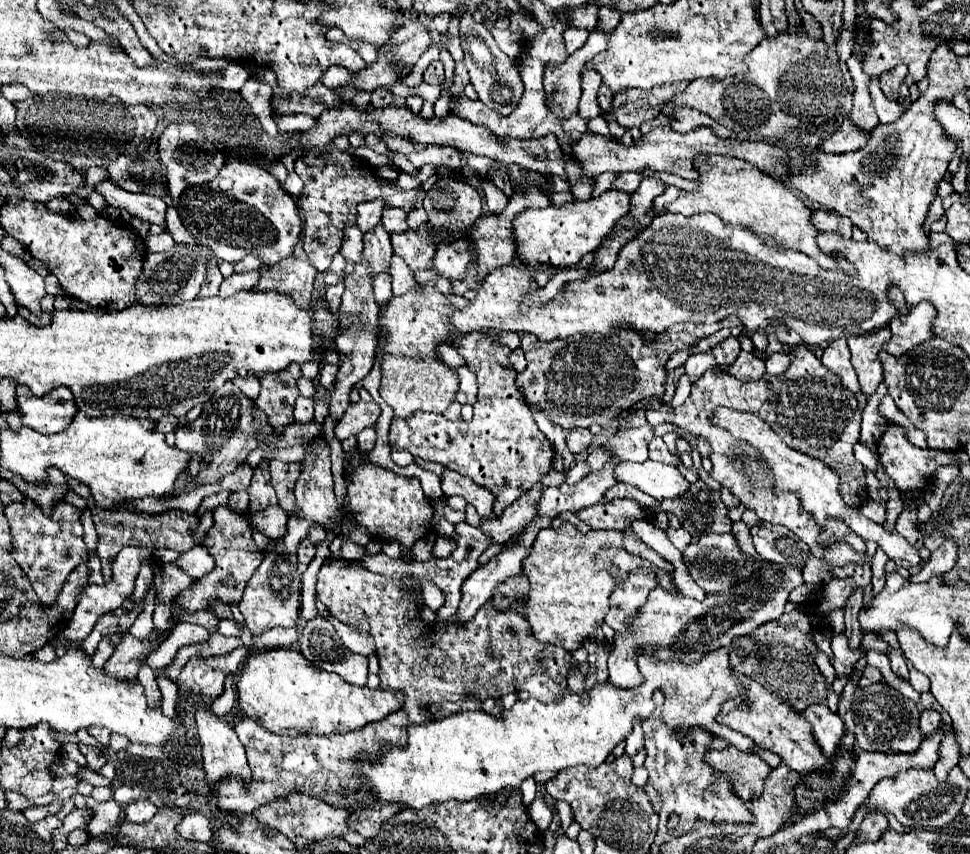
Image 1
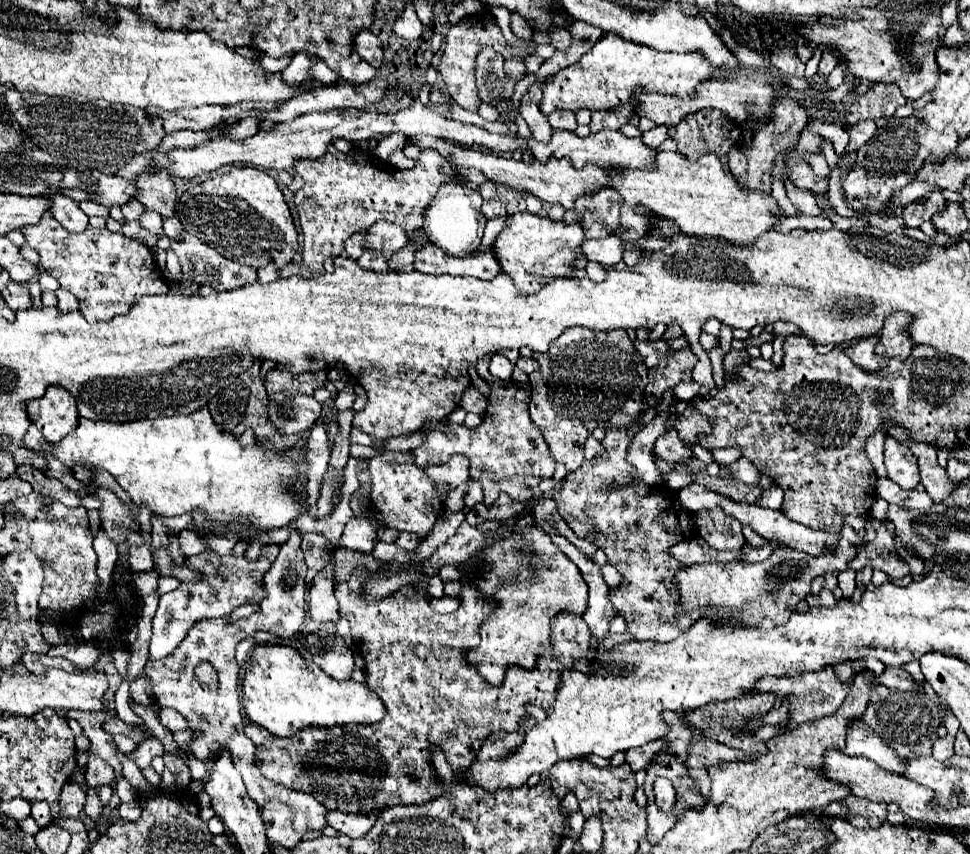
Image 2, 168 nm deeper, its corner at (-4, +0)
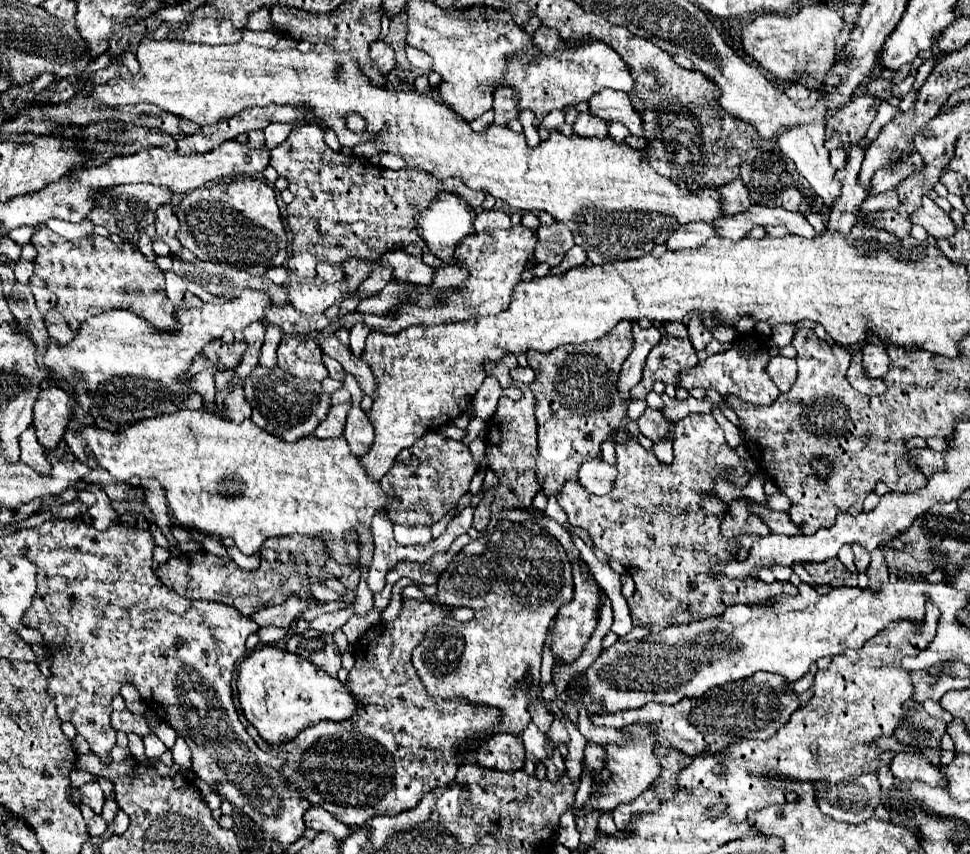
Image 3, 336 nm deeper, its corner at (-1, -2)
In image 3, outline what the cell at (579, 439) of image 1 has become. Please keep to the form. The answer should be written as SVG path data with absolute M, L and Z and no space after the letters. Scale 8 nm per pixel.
M591 458L579 468L579 484L593 494L607 494L613 486L613 478L617 478L615 466L607 464L603 458Z

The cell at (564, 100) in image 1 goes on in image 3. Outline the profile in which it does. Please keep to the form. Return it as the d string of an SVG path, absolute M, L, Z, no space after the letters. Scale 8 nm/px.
M553 110L547 118L543 118L543 122L539 124L539 136L541 140L549 138L551 132L555 132L561 124L565 124L565 112L563 110Z

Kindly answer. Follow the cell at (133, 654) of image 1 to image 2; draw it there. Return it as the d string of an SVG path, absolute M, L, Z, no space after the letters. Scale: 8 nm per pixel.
M264 546L256 562L248 562L246 558L240 558L242 566L238 566L238 558L234 560L232 556L218 556L216 552L210 552L210 550L196 556L196 558L206 558L204 566L200 568L202 582L180 584L174 592L160 596L160 604L152 620L154 634L150 640L150 660L158 660L174 652L174 648L184 640L186 632L192 628L194 622L202 618L230 616L230 612L242 604L260 604L266 598L262 576L268 572L276 556L278 556L278 546Z

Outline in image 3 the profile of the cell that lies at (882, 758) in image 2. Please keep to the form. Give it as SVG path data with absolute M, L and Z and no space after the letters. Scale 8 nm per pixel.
M895 752L889 768L893 776L899 780L921 780L929 786L945 786L945 780L941 778L941 770L929 764L917 752Z

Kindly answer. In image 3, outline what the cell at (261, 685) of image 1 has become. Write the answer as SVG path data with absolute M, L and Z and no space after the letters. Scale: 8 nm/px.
M261 646L239 664L237 690L245 718L269 744L283 744L323 720L349 720L363 708L337 678L317 670L303 656L277 646Z

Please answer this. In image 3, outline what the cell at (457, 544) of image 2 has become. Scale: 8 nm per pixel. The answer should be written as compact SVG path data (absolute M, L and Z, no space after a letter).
M347 604L347 608L343 610L335 610L328 614L323 614L315 620L311 620L311 628L317 632L335 632L337 628L341 628L351 616L355 614L355 606Z

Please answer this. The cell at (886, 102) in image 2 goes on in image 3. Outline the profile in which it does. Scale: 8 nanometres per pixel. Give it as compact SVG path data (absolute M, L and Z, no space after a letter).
M864 93L839 108L825 124L825 148L835 150L863 138L877 115L882 100Z

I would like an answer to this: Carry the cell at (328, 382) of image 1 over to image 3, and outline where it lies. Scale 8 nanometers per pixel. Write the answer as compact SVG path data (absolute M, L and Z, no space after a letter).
M325 356L325 366L327 366L327 370L329 370L329 376L333 378L333 380L337 380L337 382L345 382L345 376L347 376L347 372L343 370L343 366L335 360L335 358L331 358L331 356Z

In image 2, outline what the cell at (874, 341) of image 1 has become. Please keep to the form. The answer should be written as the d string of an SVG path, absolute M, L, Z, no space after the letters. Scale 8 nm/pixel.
M872 336L872 338L864 338L864 340L858 340L856 344L852 344L850 348L846 348L848 352L848 358L858 364L860 368L864 368L866 372L882 372L888 362L882 360L882 356L878 356L874 352L878 344L878 336Z

